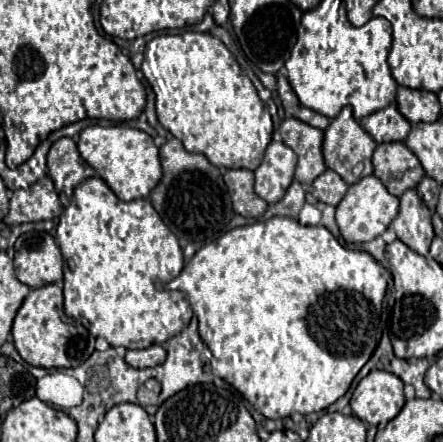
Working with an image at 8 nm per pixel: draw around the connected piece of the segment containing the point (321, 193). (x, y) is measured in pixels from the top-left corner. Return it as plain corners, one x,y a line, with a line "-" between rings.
326,169
310,185
310,193
318,201
328,203
328,205
334,205
334,207
342,201
342,197
346,195
346,189
348,189
348,185
344,183
344,179
336,171
332,171
332,169

